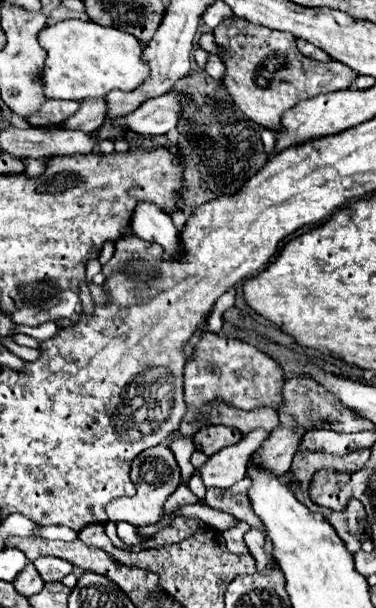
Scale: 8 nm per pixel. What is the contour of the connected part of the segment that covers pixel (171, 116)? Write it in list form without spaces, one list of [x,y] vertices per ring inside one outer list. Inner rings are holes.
[[[164,93],[156,99],[148,99],[136,111],[112,119],[114,127],[124,127],[138,135],[164,135],[178,123],[178,113],[188,99],[180,93]]]

